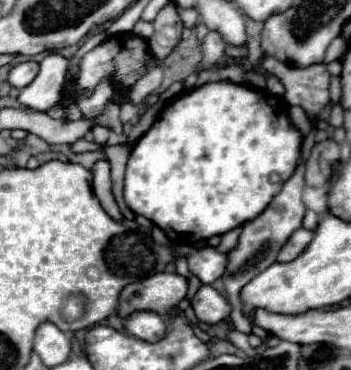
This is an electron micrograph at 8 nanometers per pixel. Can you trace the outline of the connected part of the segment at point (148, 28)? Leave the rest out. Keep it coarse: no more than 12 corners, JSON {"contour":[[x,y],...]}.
{"contour":[[146,20],[134,24],[132,34],[148,40],[152,36],[152,24]]}

